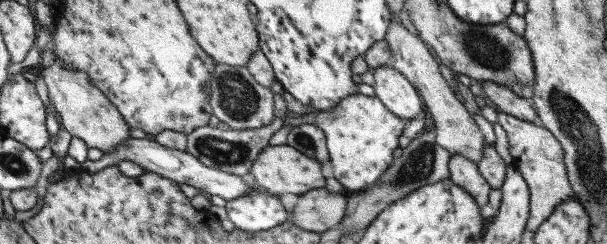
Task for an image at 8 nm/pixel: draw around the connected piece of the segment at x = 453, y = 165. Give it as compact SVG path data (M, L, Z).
M454 155L450 157L448 163L450 169L450 181L454 185L458 185L460 189L464 189L474 201L476 205L482 209L488 205L488 193L490 193L490 185L486 183L486 179L480 175L478 165L464 159L462 155Z

